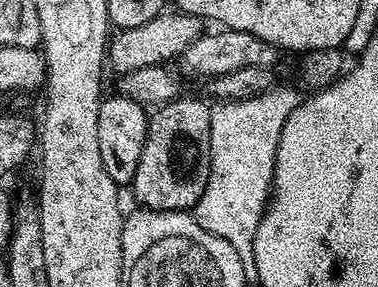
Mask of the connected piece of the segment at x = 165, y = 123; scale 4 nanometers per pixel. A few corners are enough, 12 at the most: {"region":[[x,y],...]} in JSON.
{"region":[[183,95],[149,117],[132,191],[185,212],[210,173],[211,105]]}

